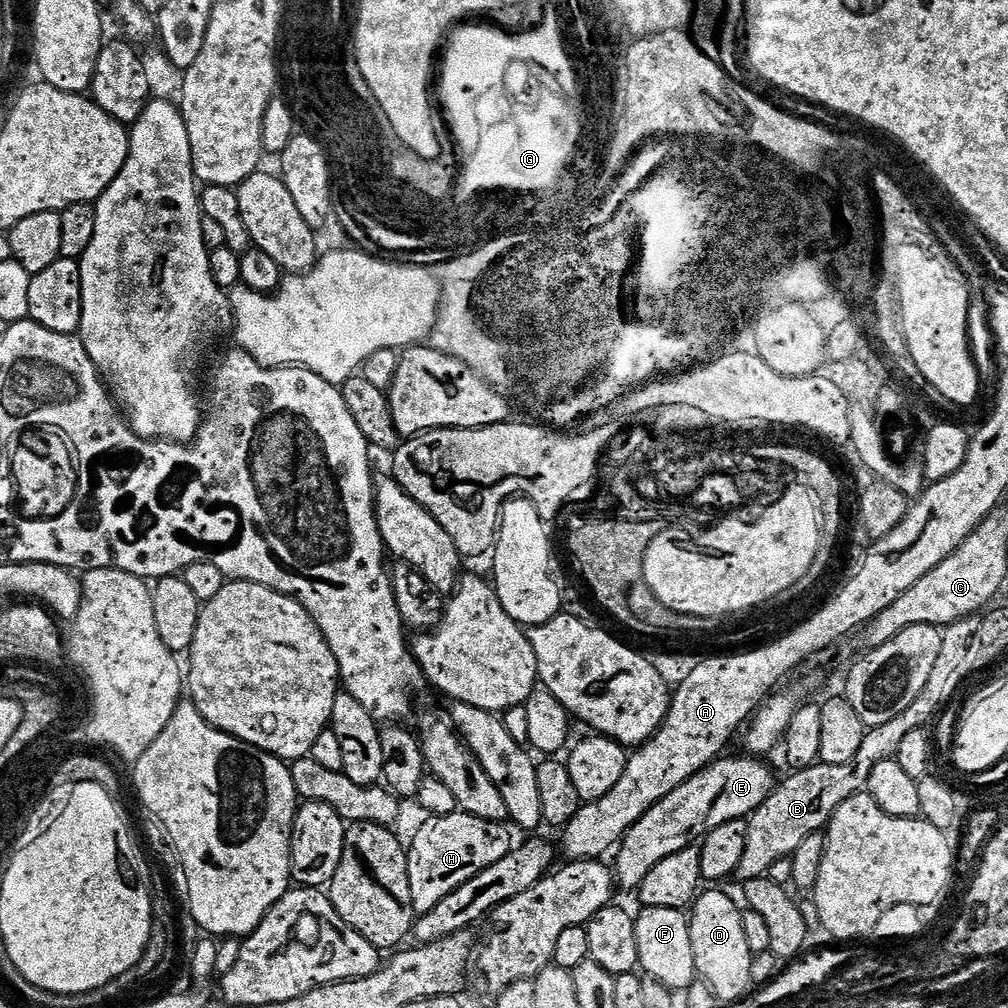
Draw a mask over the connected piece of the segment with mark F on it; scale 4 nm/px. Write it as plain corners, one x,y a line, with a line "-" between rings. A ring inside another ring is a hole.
644,908
641,913
636,916
640,968
668,989
687,990
698,979
689,913
679,908

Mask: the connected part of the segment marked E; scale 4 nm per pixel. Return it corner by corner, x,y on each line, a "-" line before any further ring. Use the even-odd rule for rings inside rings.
721,758
715,764
708,765
704,771
691,776
678,790
666,794
630,831
618,845
615,853
614,875
619,887
639,889
647,875
660,862
693,847
701,838
713,832
726,822
751,817
766,802
777,787
778,780
772,777
770,769
760,758
748,760
727,760

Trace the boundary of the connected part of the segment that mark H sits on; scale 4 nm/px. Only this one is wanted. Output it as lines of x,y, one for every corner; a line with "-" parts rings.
459,810
449,816
438,816
427,821
416,832
408,848
408,873
417,913
428,913
444,898
454,894
470,878
482,870
502,862
514,847
509,825
499,820
487,820
471,816

